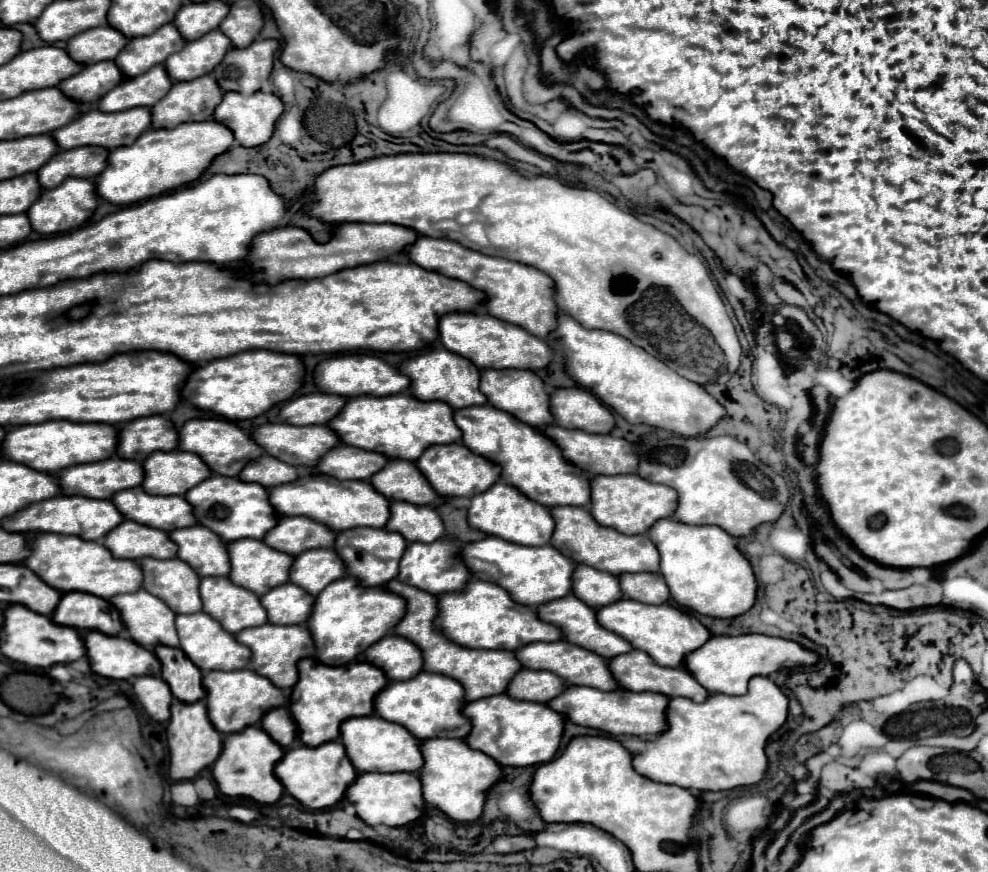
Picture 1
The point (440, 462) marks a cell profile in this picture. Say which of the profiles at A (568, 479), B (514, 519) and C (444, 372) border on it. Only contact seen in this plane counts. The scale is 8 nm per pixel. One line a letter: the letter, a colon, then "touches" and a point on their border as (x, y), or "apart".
A: touches (483, 457)
B: touches (486, 489)
C: apart

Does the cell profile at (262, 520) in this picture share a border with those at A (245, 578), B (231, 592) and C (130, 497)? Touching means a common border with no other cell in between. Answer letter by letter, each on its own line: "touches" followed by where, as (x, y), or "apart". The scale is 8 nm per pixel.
A: touches (245, 537)
B: apart
C: touches (192, 507)

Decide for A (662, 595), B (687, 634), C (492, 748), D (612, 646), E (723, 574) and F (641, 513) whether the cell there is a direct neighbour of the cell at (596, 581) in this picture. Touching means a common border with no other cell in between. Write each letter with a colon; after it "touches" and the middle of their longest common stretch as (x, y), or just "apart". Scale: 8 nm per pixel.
A: touches (620, 586)
B: touches (610, 603)
C: apart
D: touches (584, 602)
E: apart
F: apart

